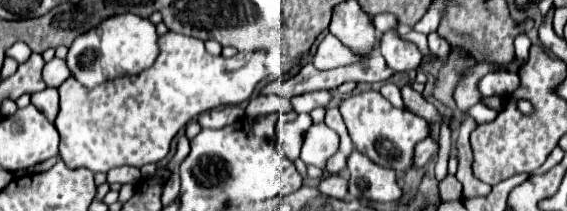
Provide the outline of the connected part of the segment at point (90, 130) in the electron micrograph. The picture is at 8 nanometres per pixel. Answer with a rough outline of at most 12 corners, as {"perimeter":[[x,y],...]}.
{"perimeter":[[168,31],[138,75],[60,87],[60,159],[108,173],[166,157],[240,105],[266,51],[230,59]]}

